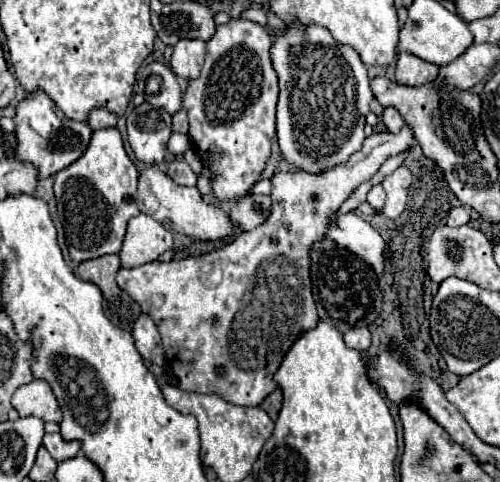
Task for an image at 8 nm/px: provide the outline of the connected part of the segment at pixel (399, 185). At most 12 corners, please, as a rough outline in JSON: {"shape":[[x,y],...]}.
{"shape":[[401,165],[383,179],[385,217],[395,219],[407,205],[411,171]]}

